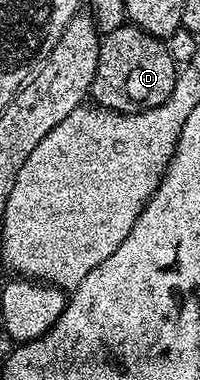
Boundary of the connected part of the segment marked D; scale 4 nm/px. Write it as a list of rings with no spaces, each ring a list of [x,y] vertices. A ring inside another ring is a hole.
[[[125,24],[103,34],[99,43],[97,72],[93,76],[90,97],[94,105],[119,114],[136,114],[163,106],[171,98],[177,77],[175,58],[167,51],[168,43],[154,38],[139,26]]]

